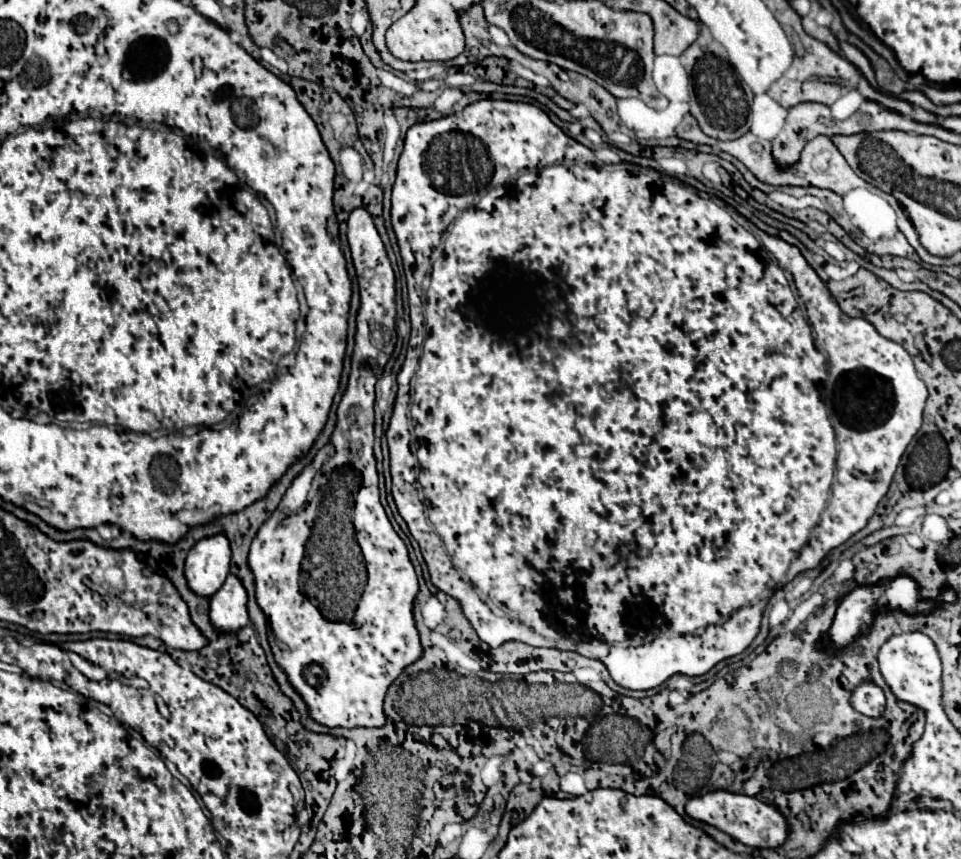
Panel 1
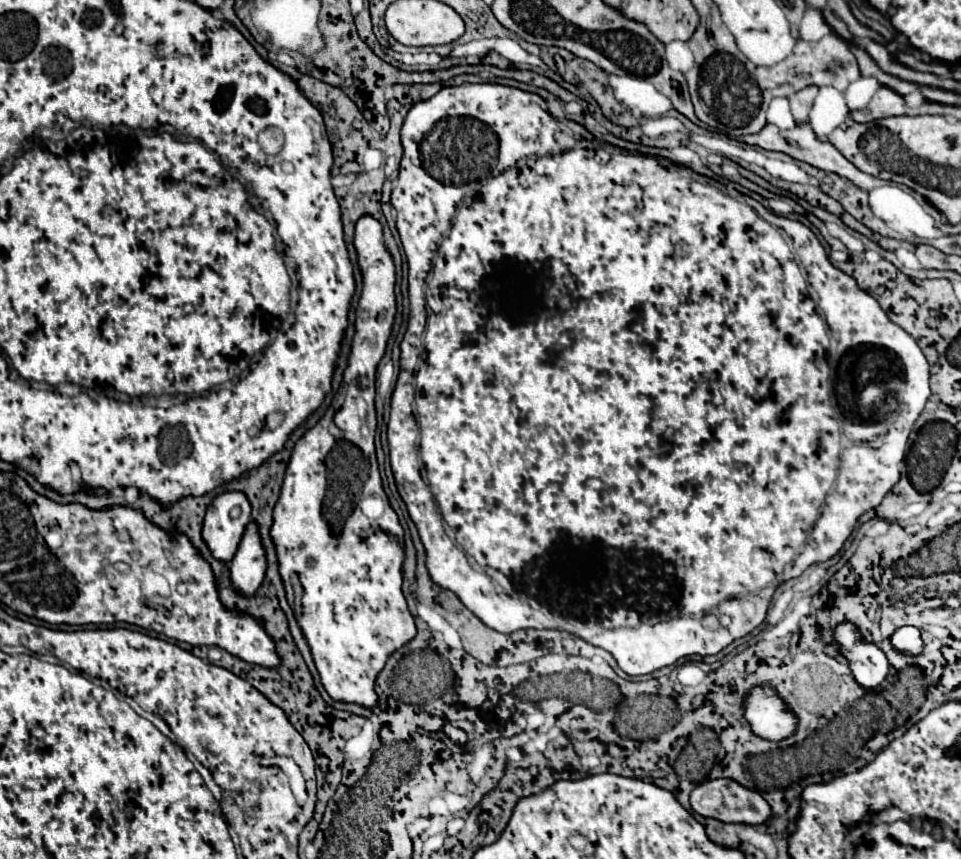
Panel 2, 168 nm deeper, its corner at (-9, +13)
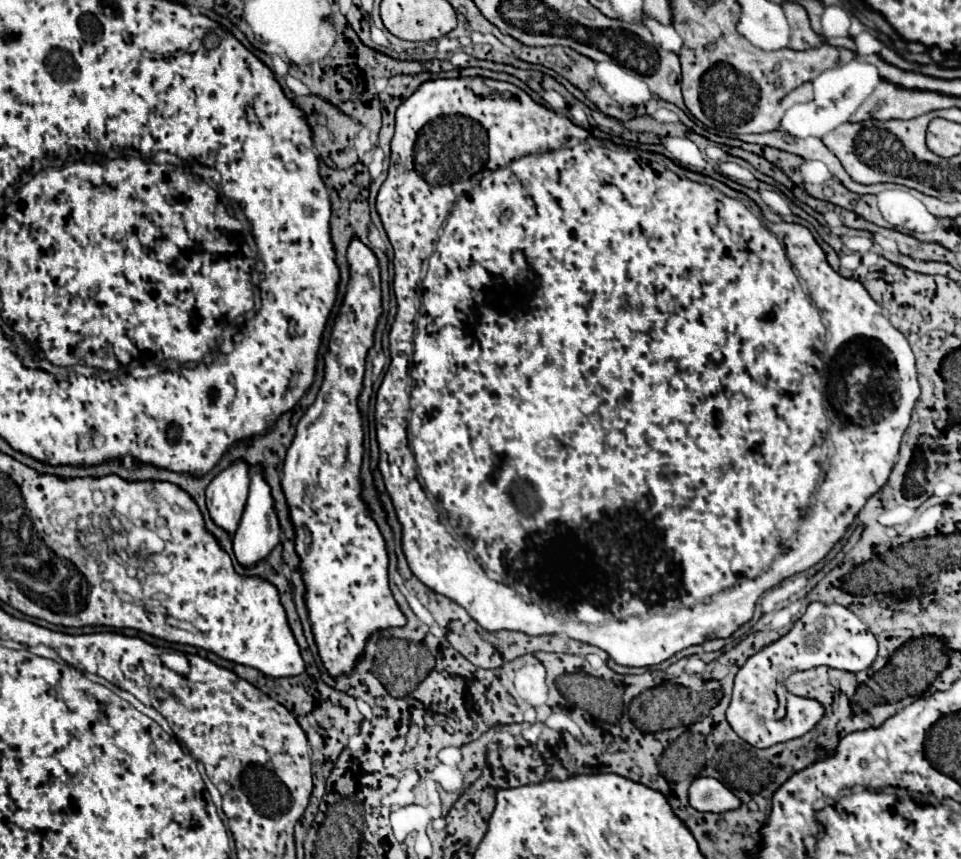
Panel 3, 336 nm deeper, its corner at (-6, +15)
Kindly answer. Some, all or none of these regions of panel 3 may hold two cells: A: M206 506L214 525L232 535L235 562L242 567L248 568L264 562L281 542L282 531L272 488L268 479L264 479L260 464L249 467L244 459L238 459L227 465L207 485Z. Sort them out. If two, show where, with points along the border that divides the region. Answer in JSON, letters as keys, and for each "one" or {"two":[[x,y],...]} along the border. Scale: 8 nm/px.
{"A":{"two":[[250,467],[247,498],[233,535]]}}

